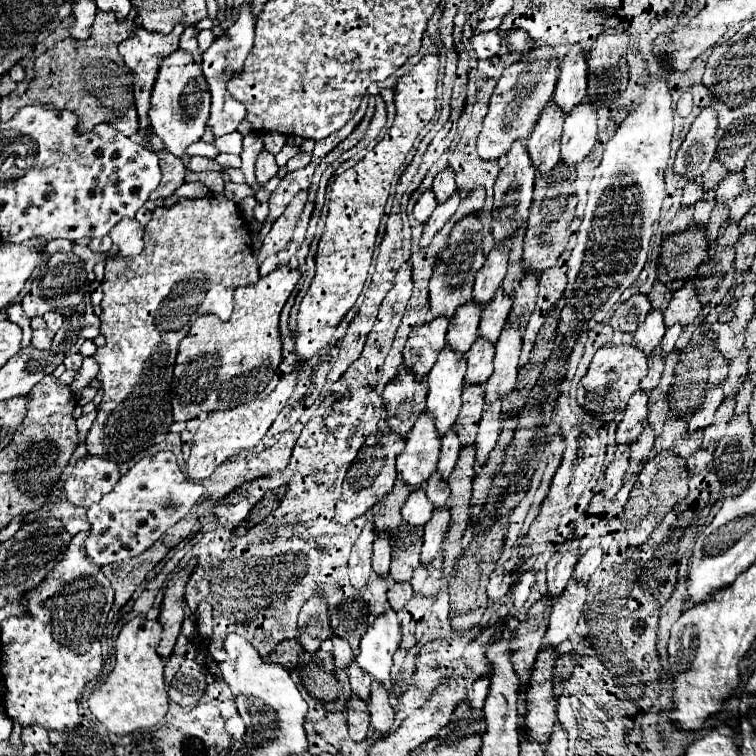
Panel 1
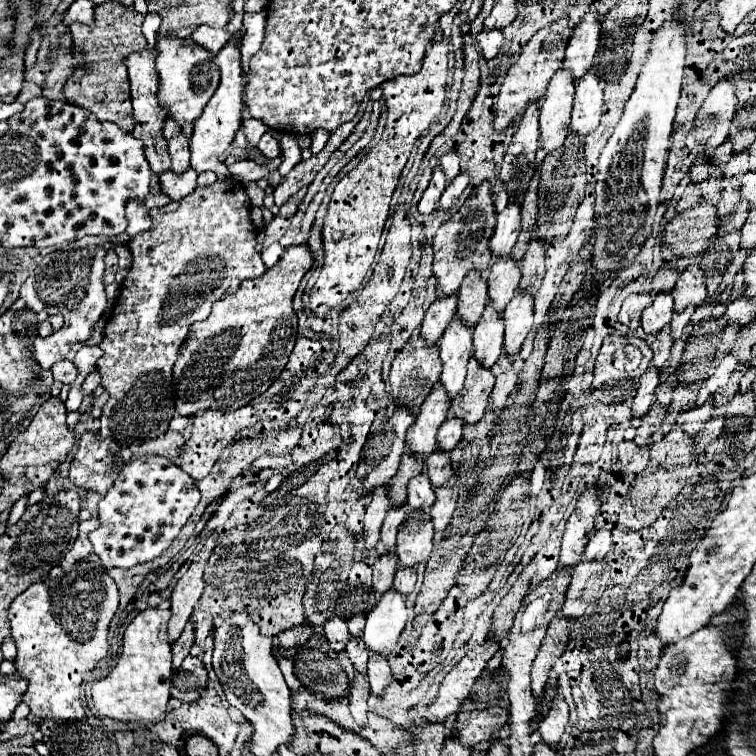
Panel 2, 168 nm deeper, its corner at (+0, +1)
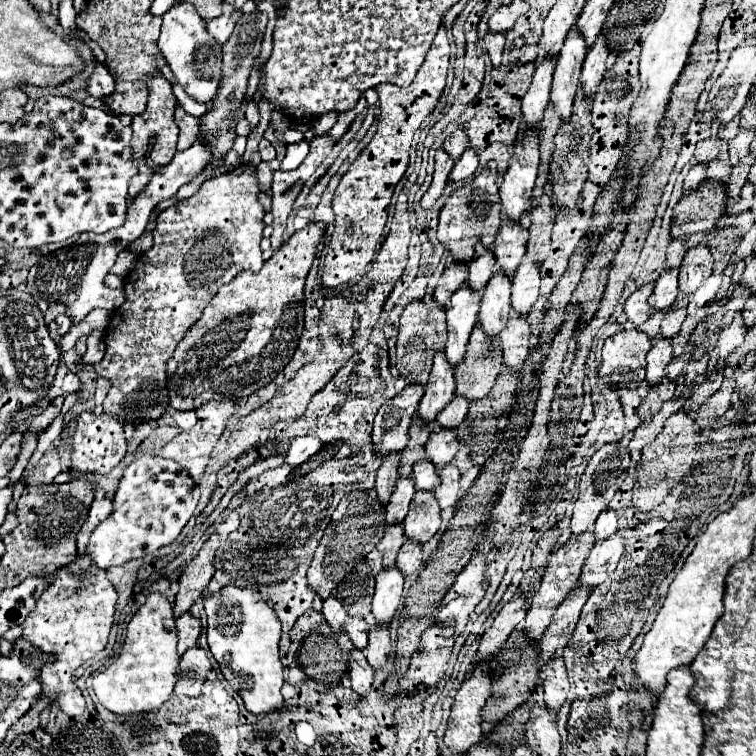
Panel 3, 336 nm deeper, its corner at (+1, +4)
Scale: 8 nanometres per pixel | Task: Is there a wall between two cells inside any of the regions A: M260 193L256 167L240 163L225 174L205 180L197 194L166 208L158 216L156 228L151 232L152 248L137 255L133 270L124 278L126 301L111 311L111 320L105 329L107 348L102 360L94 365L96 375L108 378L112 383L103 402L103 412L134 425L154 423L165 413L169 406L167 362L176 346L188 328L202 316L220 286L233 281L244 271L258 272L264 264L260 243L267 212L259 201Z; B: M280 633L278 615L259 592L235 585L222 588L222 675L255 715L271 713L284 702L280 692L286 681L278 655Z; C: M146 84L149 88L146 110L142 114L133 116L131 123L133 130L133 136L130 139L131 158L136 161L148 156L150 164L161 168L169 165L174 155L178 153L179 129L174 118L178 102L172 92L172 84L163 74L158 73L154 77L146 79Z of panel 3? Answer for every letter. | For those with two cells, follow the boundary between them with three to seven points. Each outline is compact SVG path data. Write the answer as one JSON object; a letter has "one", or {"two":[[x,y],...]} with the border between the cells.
{"A":"one","B":"one","C":"one"}

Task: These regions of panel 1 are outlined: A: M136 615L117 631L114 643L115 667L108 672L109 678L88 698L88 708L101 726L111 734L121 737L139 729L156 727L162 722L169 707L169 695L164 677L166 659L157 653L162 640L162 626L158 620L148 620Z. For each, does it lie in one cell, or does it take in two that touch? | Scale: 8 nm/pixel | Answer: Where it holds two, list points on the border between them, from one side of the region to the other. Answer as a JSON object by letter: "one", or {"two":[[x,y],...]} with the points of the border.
{"A":"one"}

